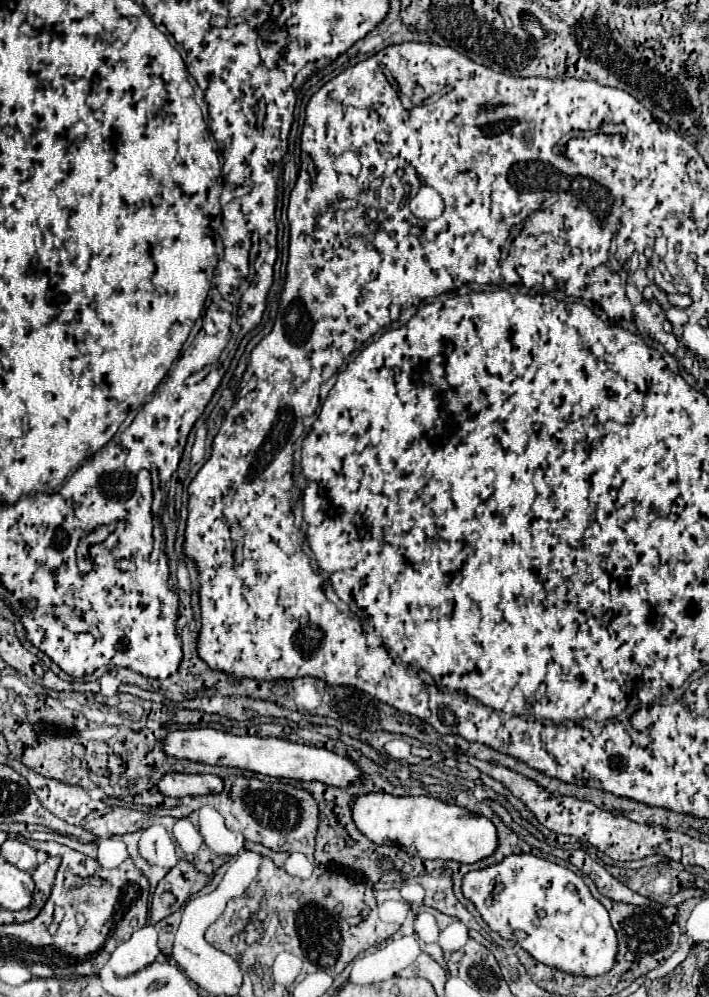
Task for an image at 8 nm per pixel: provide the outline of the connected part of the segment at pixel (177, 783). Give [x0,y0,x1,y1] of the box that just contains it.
[157,773,223,797]

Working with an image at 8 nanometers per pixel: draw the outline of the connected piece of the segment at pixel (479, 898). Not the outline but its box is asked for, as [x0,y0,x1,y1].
[463,855,617,977]

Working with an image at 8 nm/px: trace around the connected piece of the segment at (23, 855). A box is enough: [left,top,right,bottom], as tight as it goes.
[1,839,39,873]

